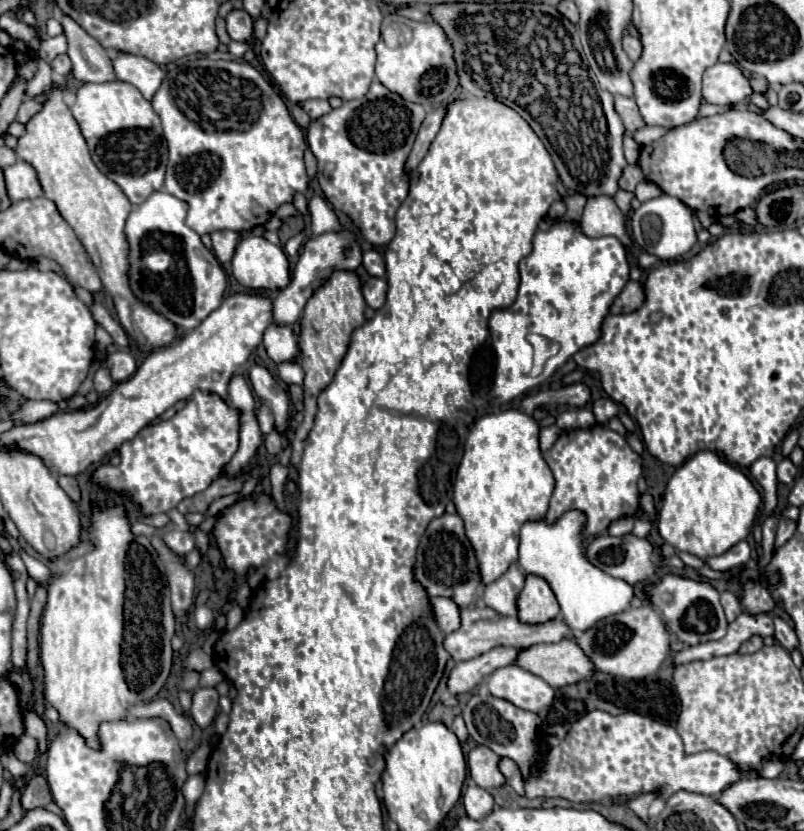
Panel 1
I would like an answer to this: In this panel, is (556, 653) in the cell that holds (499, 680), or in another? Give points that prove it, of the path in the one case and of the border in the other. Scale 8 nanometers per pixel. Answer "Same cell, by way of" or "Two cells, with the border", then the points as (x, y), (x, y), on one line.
Two cells, with the border (514, 665), (532, 672), (535, 676), (540, 676), (555, 690)

